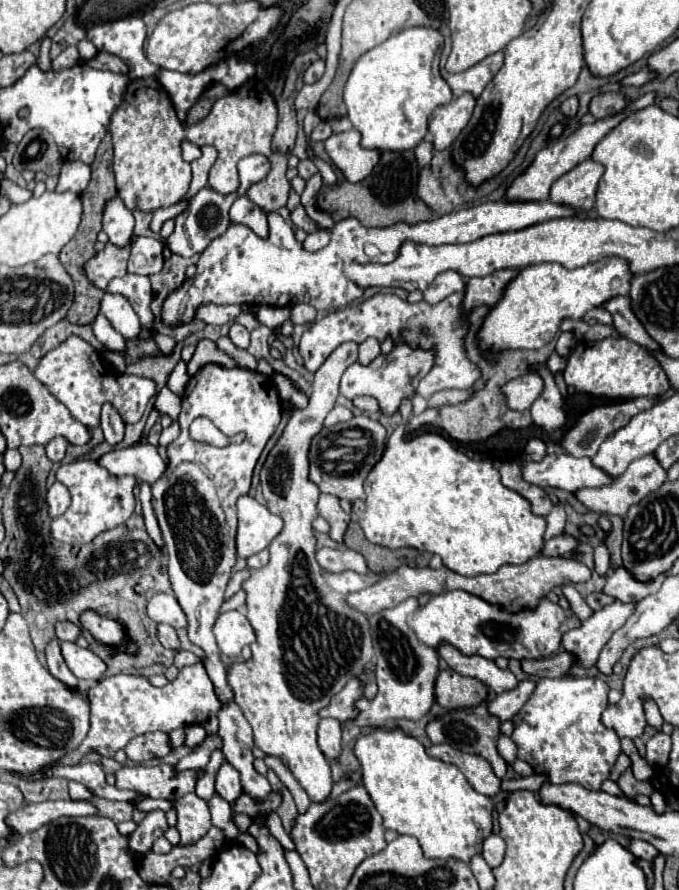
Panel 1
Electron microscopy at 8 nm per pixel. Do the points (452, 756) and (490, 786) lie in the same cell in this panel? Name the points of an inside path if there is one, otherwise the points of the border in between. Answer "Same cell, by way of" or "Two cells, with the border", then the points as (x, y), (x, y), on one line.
Same cell, by way of (483, 786)

